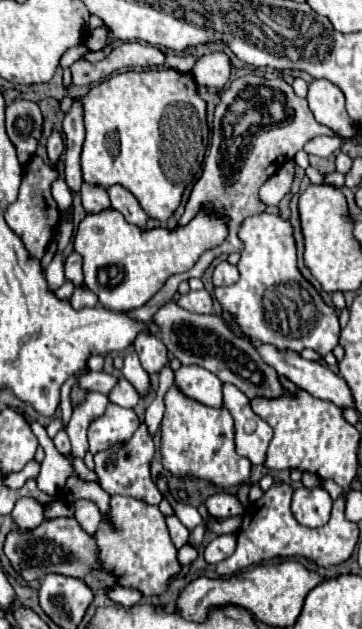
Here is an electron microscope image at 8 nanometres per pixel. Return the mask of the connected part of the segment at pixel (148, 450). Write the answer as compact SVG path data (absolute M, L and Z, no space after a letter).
M141 424L137 432L129 438L129 442L113 444L107 450L101 450L93 456L95 460L95 474L99 480L99 486L107 494L119 494L119 496L131 496L145 504L159 504L161 494L151 478L151 460L153 460L153 440L147 434L147 426Z

